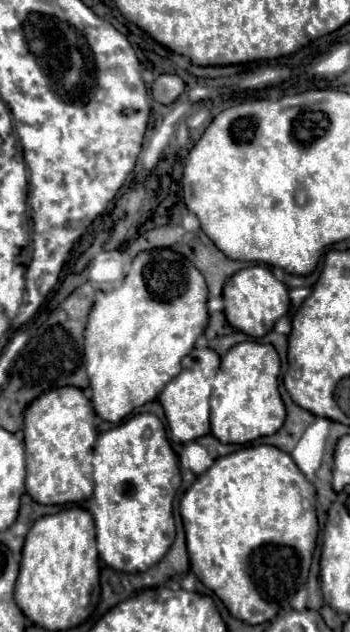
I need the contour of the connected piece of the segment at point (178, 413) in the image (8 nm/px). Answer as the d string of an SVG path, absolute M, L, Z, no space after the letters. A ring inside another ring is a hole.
M193 349L183 361L181 361L181 373L173 377L165 385L165 389L159 395L159 403L165 409L165 417L173 435L173 441L177 443L189 443L209 433L209 395L211 395L211 377L219 369L219 355L213 349Z

